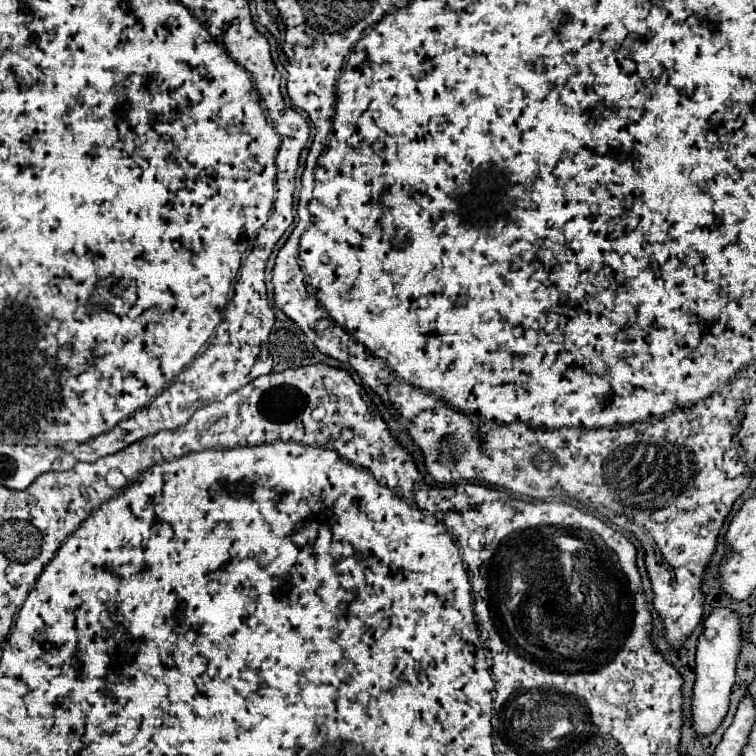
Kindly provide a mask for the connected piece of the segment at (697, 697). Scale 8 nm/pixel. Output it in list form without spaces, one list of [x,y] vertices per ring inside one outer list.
[[[716,608],[704,620],[704,632],[698,638],[696,652],[696,682],[692,690],[692,730],[698,738],[712,734],[722,724],[728,712],[740,646],[742,646],[740,618],[728,608]]]

